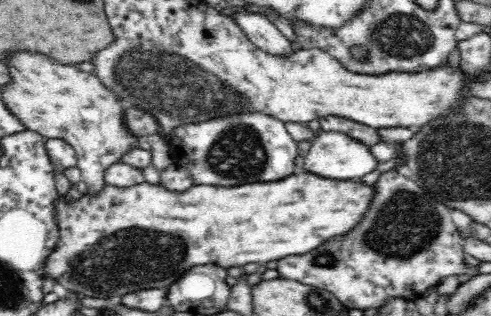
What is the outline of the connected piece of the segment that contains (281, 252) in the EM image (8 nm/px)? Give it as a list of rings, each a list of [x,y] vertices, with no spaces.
[[[300,170],[270,184],[244,184],[234,188],[194,184],[186,192],[172,192],[160,183],[148,181],[134,188],[118,188],[106,180],[99,191],[84,193],[78,199],[68,201],[66,195],[57,196],[53,215],[58,225],[59,242],[46,257],[43,279],[56,282],[52,292],[59,300],[69,295],[109,299],[138,290],[166,289],[192,266],[216,264],[222,268],[238,268],[244,264],[306,254],[324,240],[352,230],[362,218],[370,196],[370,185],[364,186],[357,179],[328,180]]]

